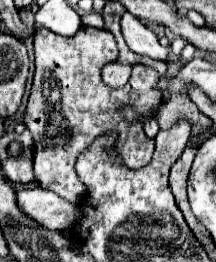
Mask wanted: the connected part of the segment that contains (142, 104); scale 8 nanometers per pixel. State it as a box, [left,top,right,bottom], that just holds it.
[24,26,162,204]

